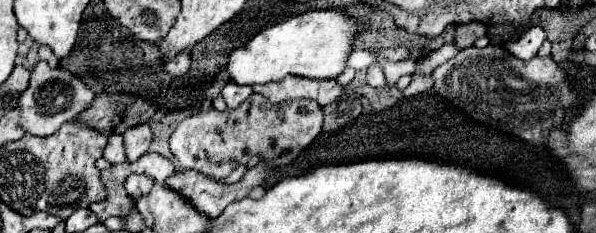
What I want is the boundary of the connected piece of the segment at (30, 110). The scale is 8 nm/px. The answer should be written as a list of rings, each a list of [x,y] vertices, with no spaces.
[[[39,61],[35,65],[35,69],[31,71],[29,87],[23,91],[23,95],[19,97],[19,103],[17,103],[17,109],[21,111],[19,127],[23,131],[29,131],[31,135],[47,137],[47,135],[55,133],[63,123],[75,119],[83,109],[87,109],[87,105],[91,105],[93,97],[95,95],[91,93],[91,89],[87,89],[85,83],[79,81],[75,75],[71,75],[69,71],[65,71],[61,67],[51,69],[47,65],[47,61]]]

